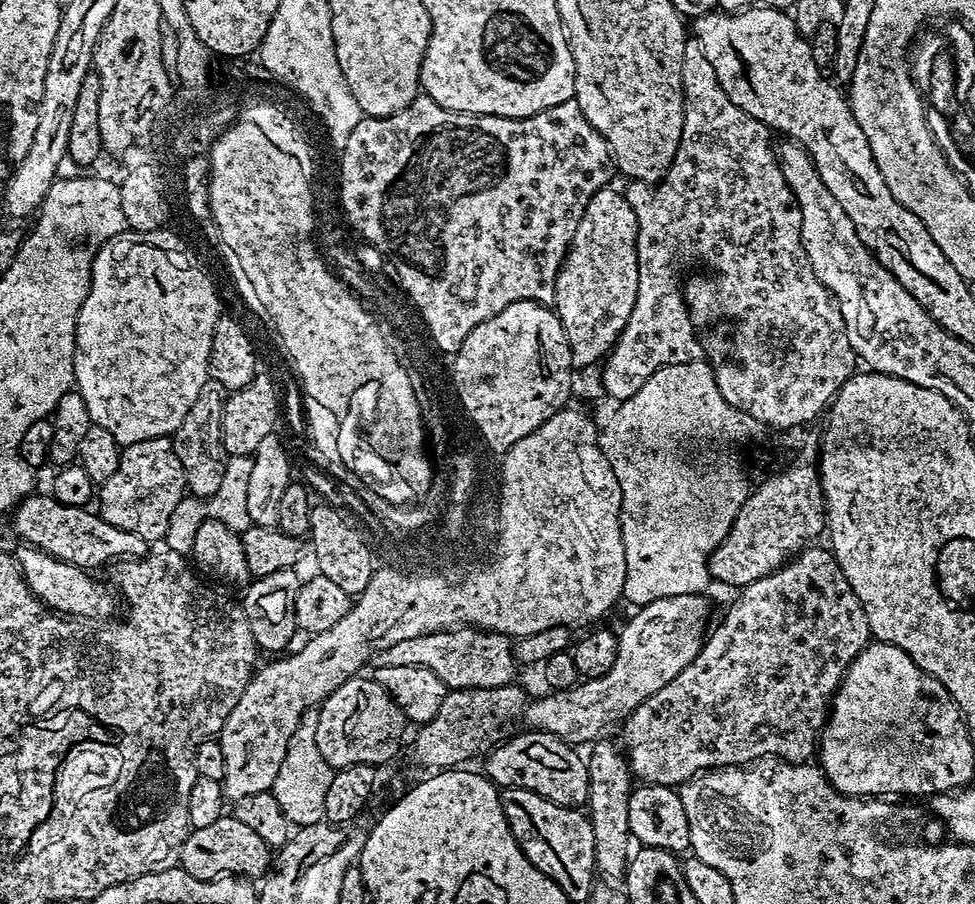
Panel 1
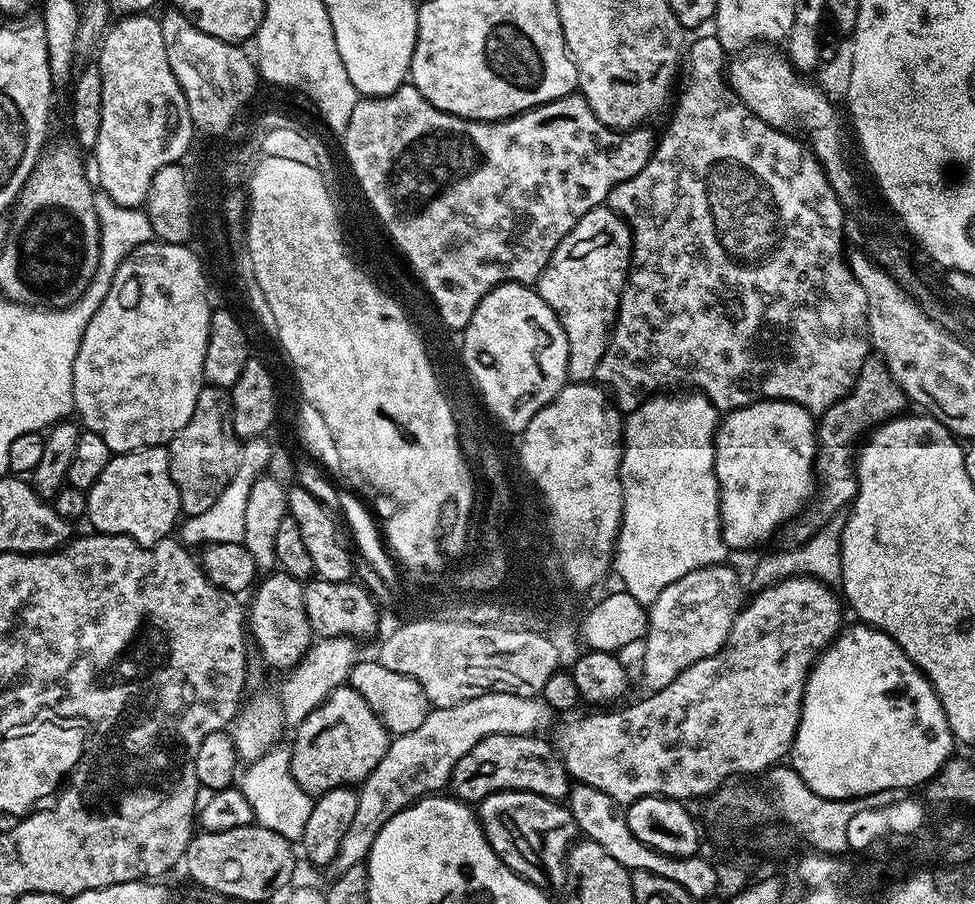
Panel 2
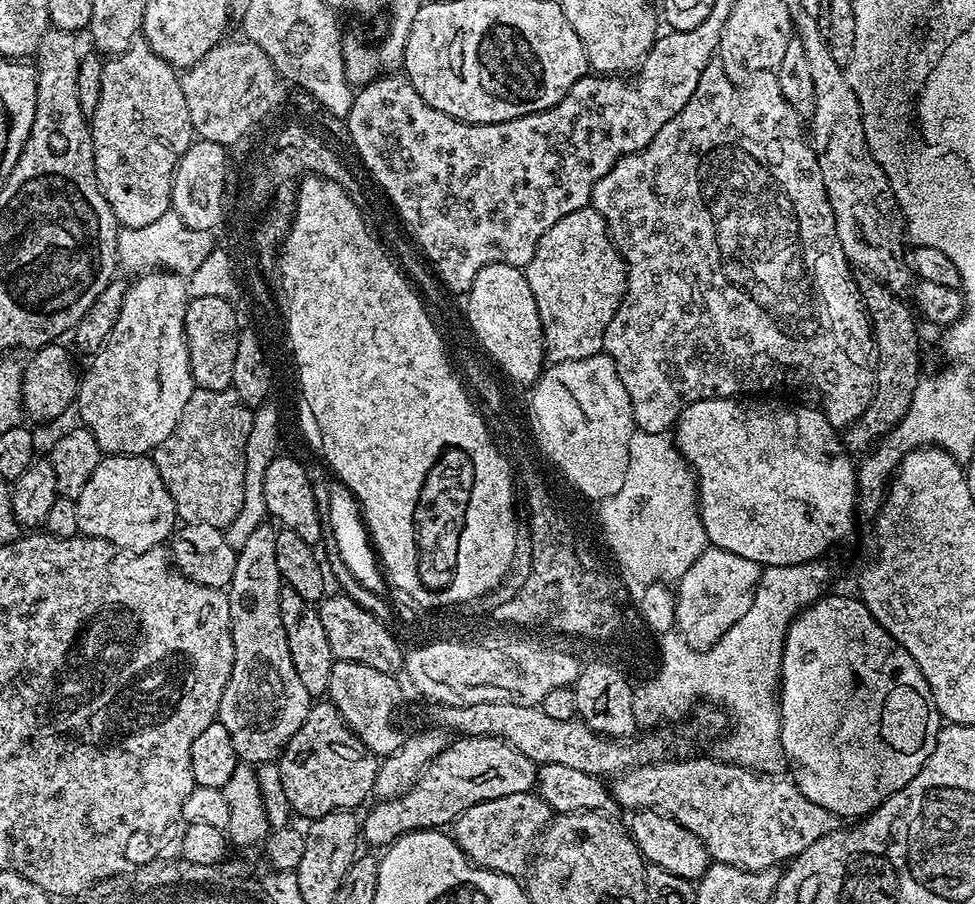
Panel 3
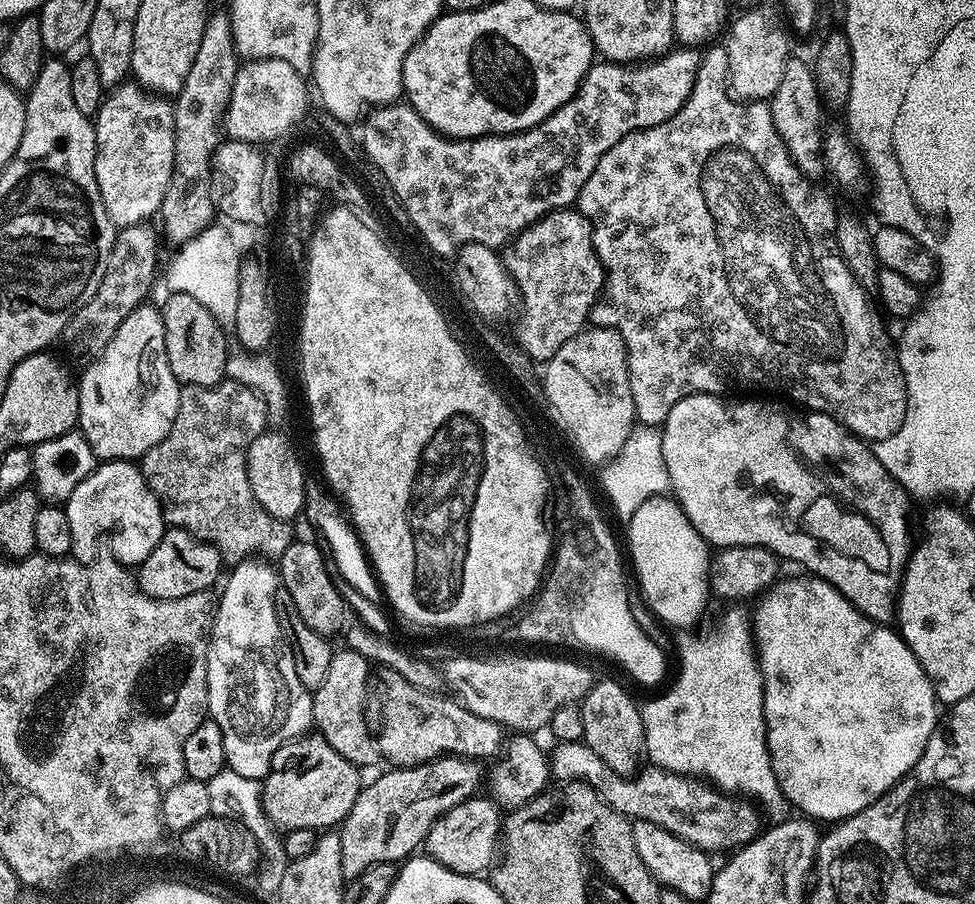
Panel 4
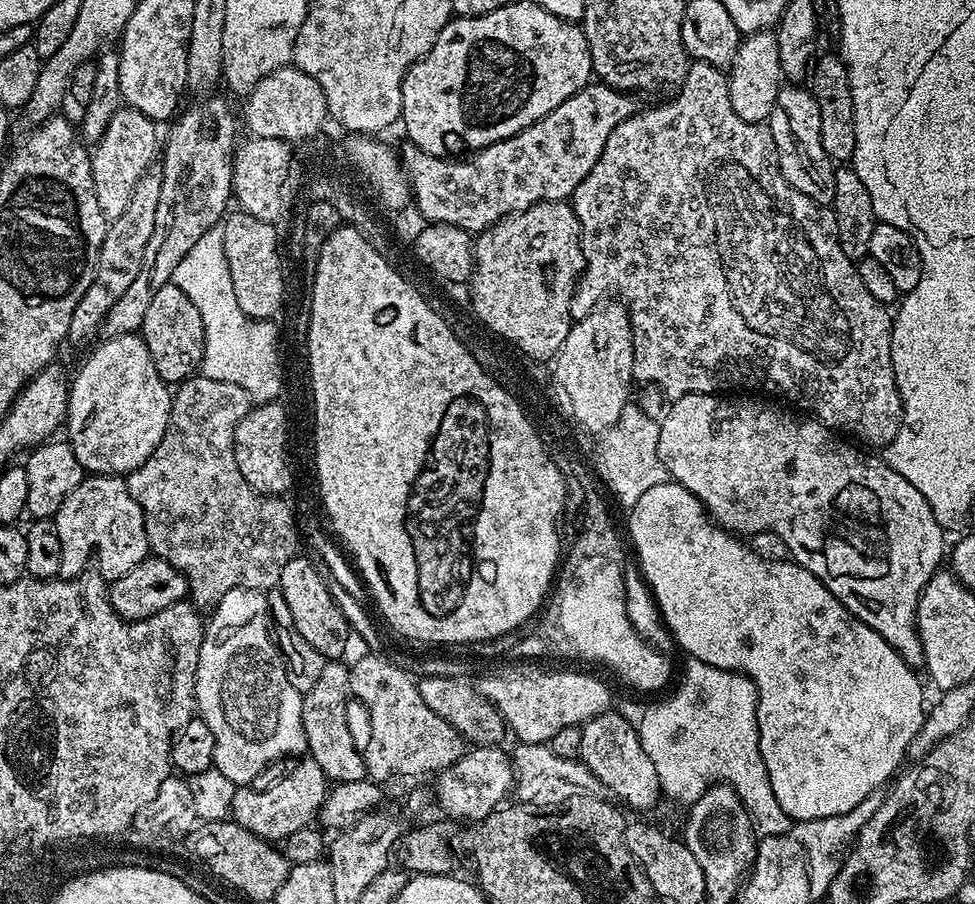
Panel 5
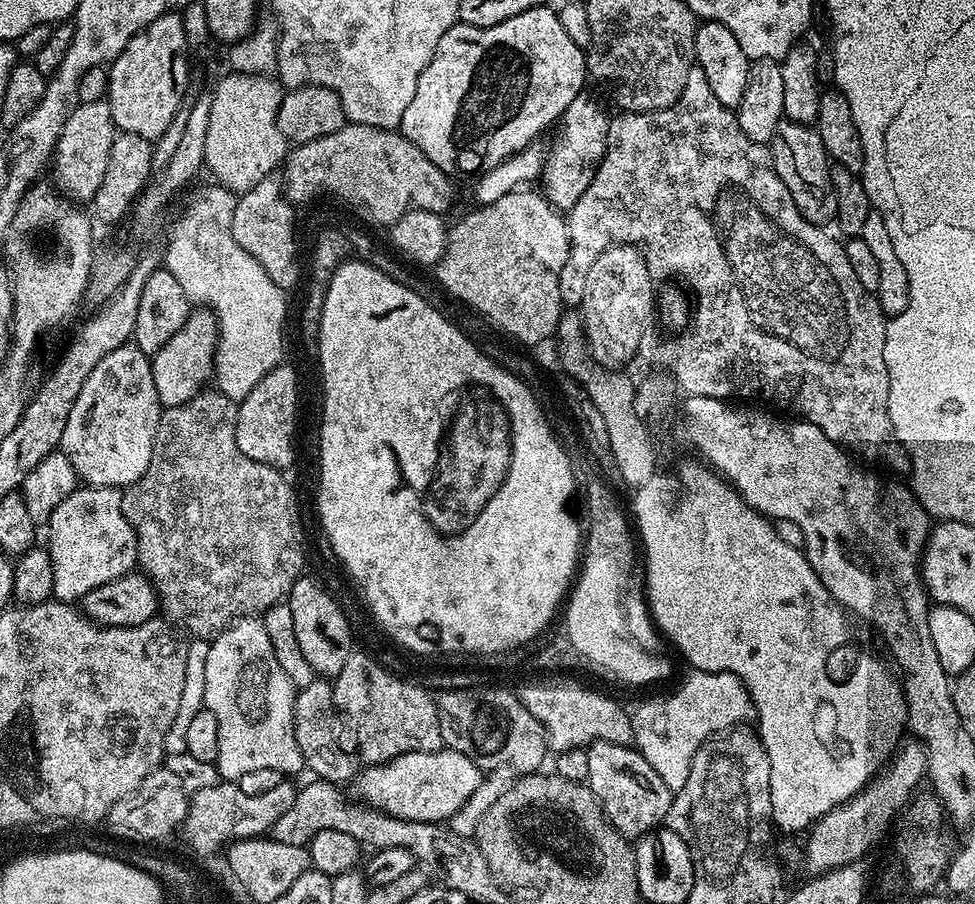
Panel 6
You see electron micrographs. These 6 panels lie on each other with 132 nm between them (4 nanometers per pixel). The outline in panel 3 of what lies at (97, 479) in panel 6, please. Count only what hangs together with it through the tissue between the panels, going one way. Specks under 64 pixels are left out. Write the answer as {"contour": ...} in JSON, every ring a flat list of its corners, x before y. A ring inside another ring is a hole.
{"contour":[[153,270,137,275,133,280,128,284,121,313,108,340,91,357,92,365,79,381,78,408,80,406,80,416,84,419,81,420,83,427,92,431,101,453,110,456,151,454,160,445,162,438,174,430,194,391,184,337,186,306,190,299,190,288,185,277,177,276,174,272]]}

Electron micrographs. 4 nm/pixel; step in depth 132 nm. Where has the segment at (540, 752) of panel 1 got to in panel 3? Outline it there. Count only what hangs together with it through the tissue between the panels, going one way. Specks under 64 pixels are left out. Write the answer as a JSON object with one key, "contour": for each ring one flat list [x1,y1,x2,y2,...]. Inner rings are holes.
{"contour":[[460,736,421,772,408,791,392,800,380,800,362,820,362,840,366,845,393,844,405,832,440,830,451,825,470,806,506,794,530,792,538,784,538,765,526,754,498,736]]}

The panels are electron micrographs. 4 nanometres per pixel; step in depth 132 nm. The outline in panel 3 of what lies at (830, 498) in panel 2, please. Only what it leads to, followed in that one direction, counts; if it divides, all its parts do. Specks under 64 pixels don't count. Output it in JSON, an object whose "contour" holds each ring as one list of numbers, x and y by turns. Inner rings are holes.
{"contour":[[857,275,855,282,860,297,864,300,864,309,868,312,868,323,872,326,876,369,876,394,872,398,872,405,842,436,848,451,859,454,864,451,867,453,873,445,900,425,906,410,910,410,910,402,914,398,914,390,920,385,922,373,920,373,920,336,916,333,917,317,909,303,907,306,902,301,904,299,872,276]]}

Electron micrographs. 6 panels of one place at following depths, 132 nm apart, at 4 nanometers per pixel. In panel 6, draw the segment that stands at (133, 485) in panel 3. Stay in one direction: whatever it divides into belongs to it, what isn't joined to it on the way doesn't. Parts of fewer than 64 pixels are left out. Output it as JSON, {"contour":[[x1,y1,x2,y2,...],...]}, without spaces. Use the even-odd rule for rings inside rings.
{"contour":[[78,486,54,510,46,525,46,547,54,566,53,597,78,602,90,590,125,576,137,567,136,535,122,514,122,492,119,488]]}

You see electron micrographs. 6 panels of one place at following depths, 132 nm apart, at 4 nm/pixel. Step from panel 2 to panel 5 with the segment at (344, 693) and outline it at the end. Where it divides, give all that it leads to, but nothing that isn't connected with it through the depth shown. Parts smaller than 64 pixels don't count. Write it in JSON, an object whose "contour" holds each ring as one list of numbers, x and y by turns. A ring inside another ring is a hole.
{"contour":[[300,758,293,764,296,765,281,780,274,781,269,788,256,788,260,786,237,787,236,794,232,799,231,819,269,842,282,842,287,836,294,834,294,830,309,827,319,817,322,802,328,796,330,781,322,770,322,766,318,766,318,762,314,762,311,758]]}

